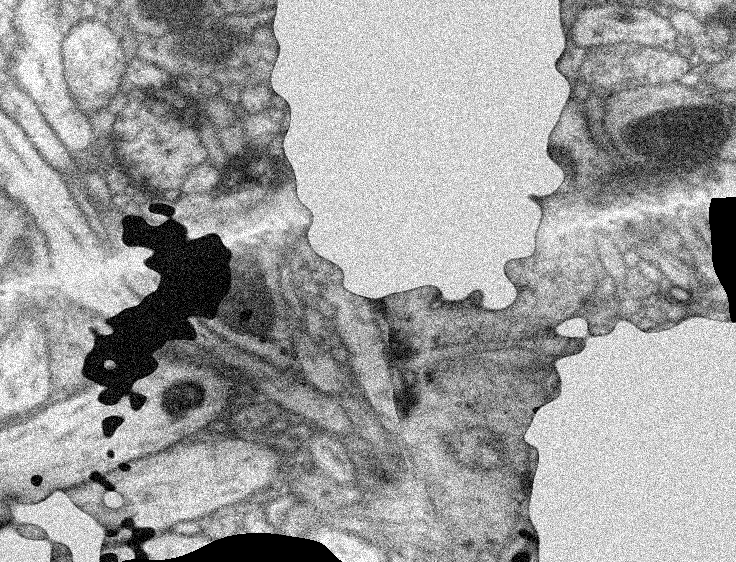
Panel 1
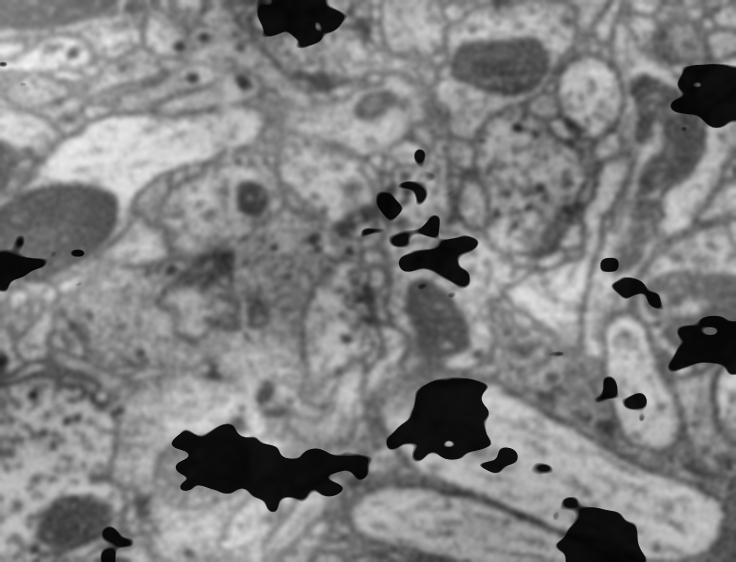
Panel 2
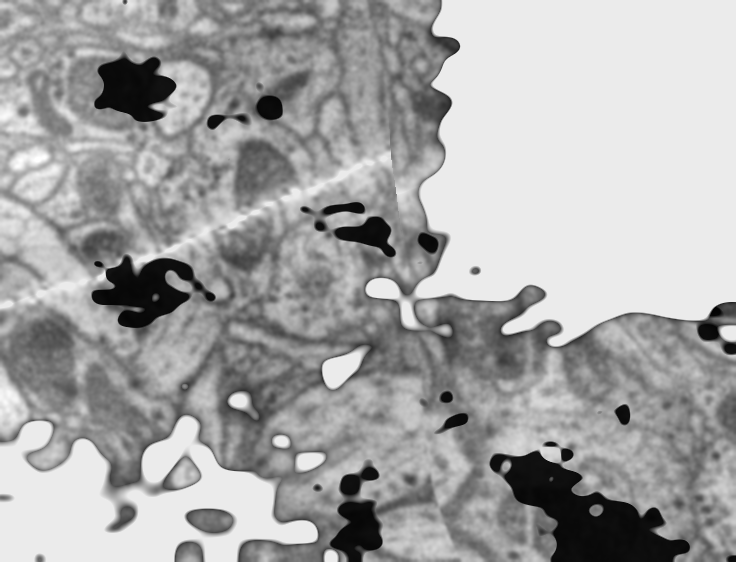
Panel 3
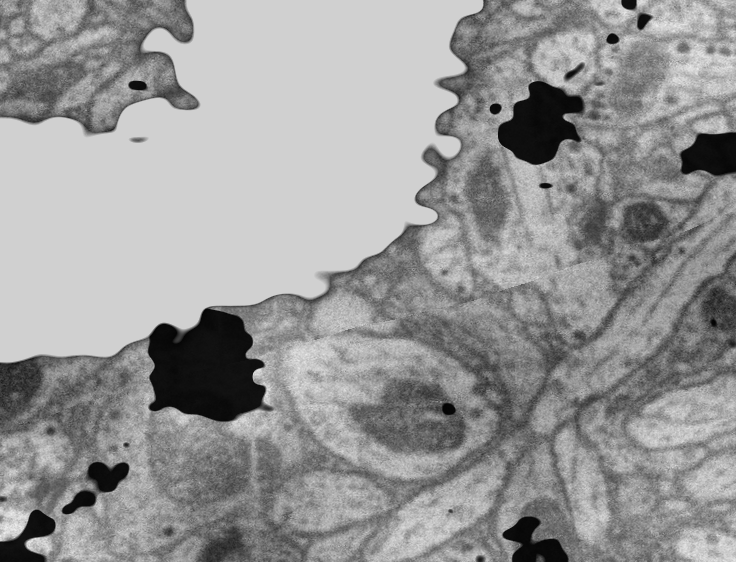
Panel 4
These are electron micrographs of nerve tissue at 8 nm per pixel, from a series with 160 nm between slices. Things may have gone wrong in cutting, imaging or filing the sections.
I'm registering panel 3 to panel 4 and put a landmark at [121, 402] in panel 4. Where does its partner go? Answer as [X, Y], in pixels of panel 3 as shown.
[658, 453]

